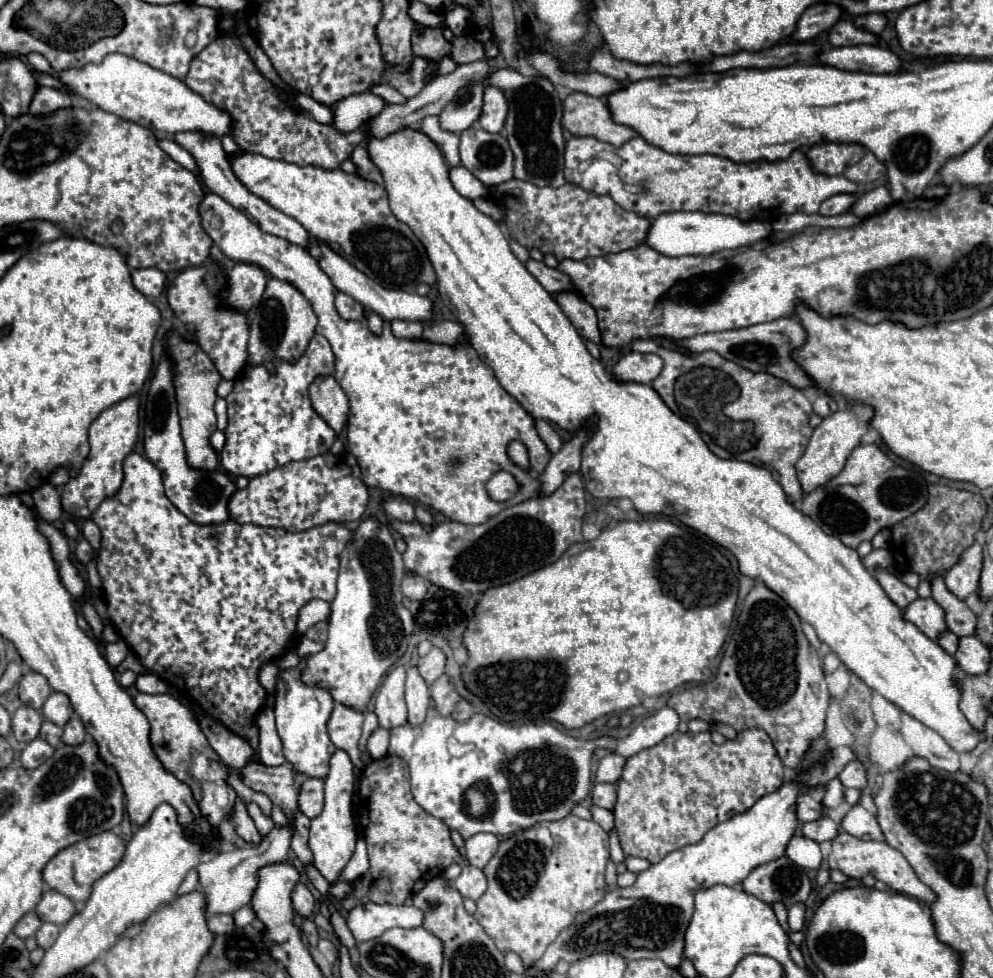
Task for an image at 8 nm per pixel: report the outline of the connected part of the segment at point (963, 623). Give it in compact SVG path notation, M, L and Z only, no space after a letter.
M930 575L928 577L932 583L932 599L938 601L938 605L942 605L942 609L946 611L946 623L948 629L958 635L958 637L968 637L974 635L976 629L976 615L968 609L968 605L954 597L948 587L944 585L944 579L938 575Z

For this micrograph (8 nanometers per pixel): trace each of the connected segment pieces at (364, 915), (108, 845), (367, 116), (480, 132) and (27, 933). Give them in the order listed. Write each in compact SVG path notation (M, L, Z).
M366 903L358 905L350 911L346 919L354 939L358 943L370 941L380 937L384 931L392 927L400 929L416 929L422 927L424 923L424 913L410 905L376 905L376 903Z
M104 831L98 835L86 837L66 849L62 849L56 857L52 857L48 861L48 865L44 867L44 883L50 889L66 895L72 901L88 901L94 881L98 881L102 875L112 871L122 861L124 851L126 851L124 839L112 831Z
M360 93L354 97L346 97L346 101L338 101L334 105L334 127L342 129L342 133L350 133L350 129L362 127L366 121L374 119L384 107L384 101L372 93Z
M478 125L462 131L462 135L460 135L460 159L462 159L462 165L476 179L480 179L486 187L500 185L500 183L512 179L512 153L510 153L510 145L508 145L506 137L492 135Z
M30 911L30 913L26 913L26 915L16 923L14 933L16 933L20 939L28 939L28 937L34 937L34 935L36 935L36 931L40 929L40 925L42 925L42 921L38 919L38 915L36 915L34 911Z

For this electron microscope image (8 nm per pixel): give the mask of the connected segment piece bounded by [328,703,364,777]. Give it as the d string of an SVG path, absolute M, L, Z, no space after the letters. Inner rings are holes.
M342 703L334 705L332 717L328 721L328 733L332 743L346 751L354 763L354 775L358 777L364 763L360 759L360 749L358 749L358 739L360 739L360 729L362 729L362 721L364 721L364 713L356 711L352 707L346 707Z

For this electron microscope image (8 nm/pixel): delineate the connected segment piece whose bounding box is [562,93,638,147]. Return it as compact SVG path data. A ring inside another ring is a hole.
M572 93L566 97L562 125L576 137L596 137L614 147L622 147L638 135L632 127L612 119L608 103L586 93Z

